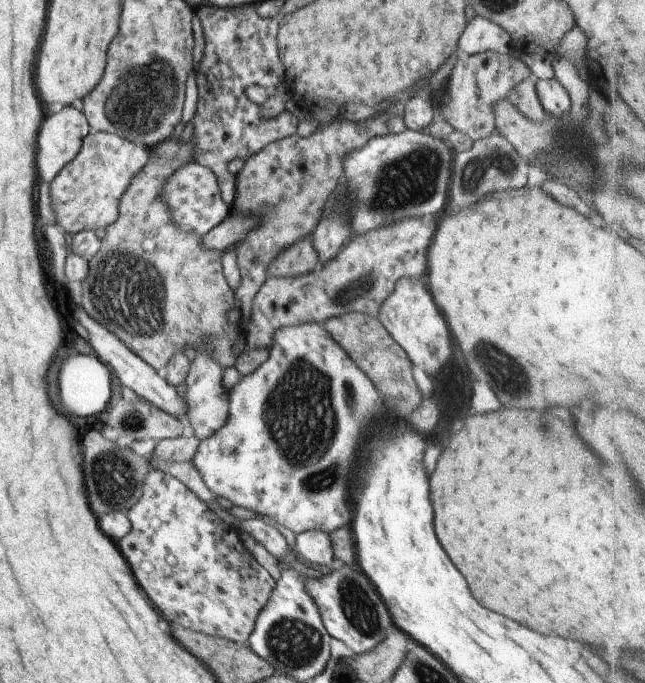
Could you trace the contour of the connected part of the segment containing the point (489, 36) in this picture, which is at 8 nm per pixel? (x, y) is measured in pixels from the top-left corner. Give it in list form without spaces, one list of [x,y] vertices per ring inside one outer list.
[[[478,15],[467,22],[457,48],[470,55],[490,51],[508,55],[513,49],[511,36],[502,26]]]

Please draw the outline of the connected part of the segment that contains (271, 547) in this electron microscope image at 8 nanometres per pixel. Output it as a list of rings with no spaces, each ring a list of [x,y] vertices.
[[[250,518],[240,521],[240,532],[248,533],[278,561],[290,550],[286,538],[278,528],[264,522],[262,518]]]

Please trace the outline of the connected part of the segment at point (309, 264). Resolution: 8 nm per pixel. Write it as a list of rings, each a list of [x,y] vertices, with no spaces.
[[[306,236],[292,246],[285,247],[278,252],[278,256],[270,262],[267,275],[276,278],[292,278],[292,276],[302,276],[316,269],[318,264],[318,254],[312,246],[312,236]]]

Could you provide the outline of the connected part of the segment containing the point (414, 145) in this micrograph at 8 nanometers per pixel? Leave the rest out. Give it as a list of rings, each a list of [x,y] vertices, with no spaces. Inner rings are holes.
[[[406,129],[401,133],[372,138],[366,142],[366,146],[348,152],[342,160],[344,174],[338,189],[350,196],[350,200],[352,200],[350,210],[357,213],[357,218],[350,220],[352,237],[362,236],[380,226],[388,226],[394,220],[422,218],[422,216],[438,214],[440,210],[444,210],[444,200],[446,200],[446,196],[450,198],[449,184],[455,157],[455,152],[451,147],[445,138],[435,137],[428,132]]]

